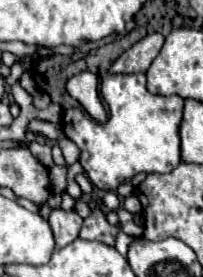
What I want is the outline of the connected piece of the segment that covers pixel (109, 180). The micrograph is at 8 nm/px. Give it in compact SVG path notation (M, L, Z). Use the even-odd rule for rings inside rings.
M114 74L114 76L106 76L100 84L100 94L104 98L104 102L108 104L108 120L104 124L96 122L94 118L90 118L88 114L84 114L82 108L70 108L64 112L64 120L62 120L62 130L64 134L80 148L80 164L86 172L86 176L90 178L90 182L100 188L100 190L116 190L122 182L130 182L132 176L140 174L140 172L146 172L146 174L152 174L152 172L172 172L178 164L180 164L180 136L178 136L178 128L180 128L180 122L182 122L182 106L184 106L184 100L180 96L156 96L156 94L150 94L146 90L146 76L144 74Z

